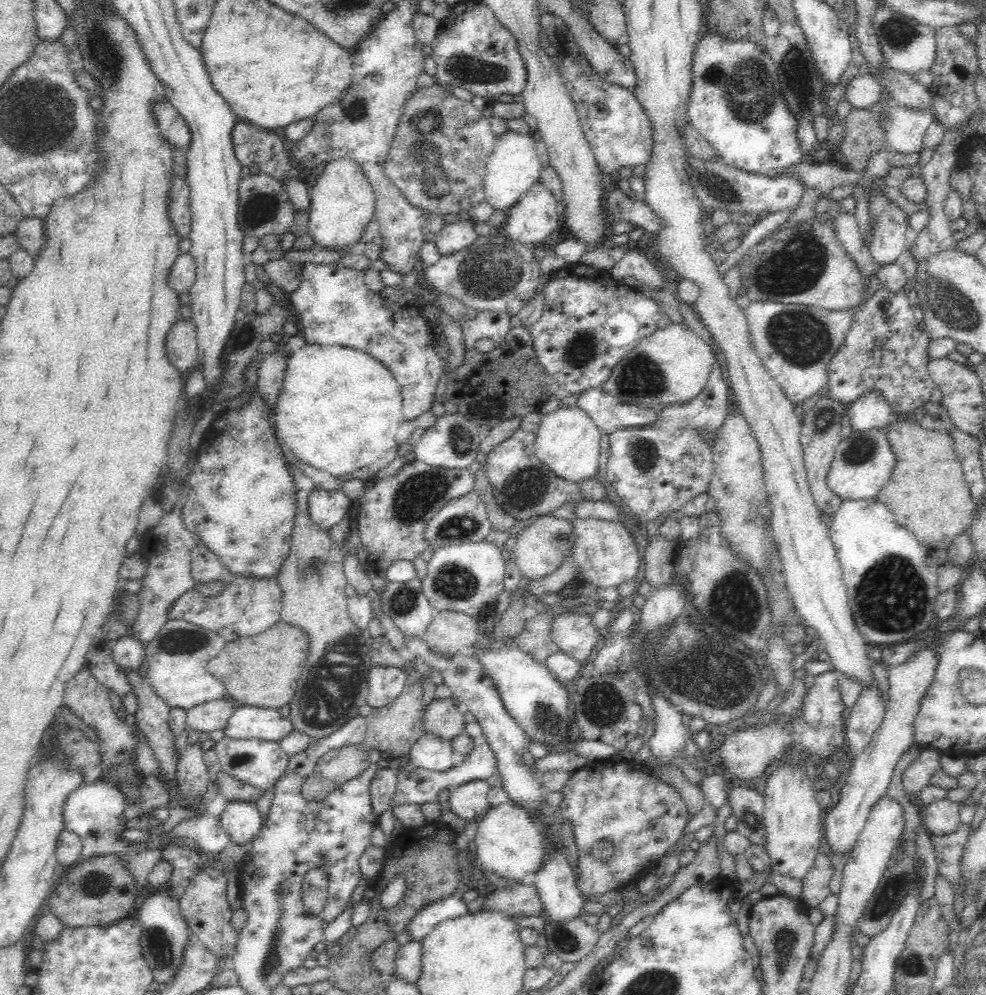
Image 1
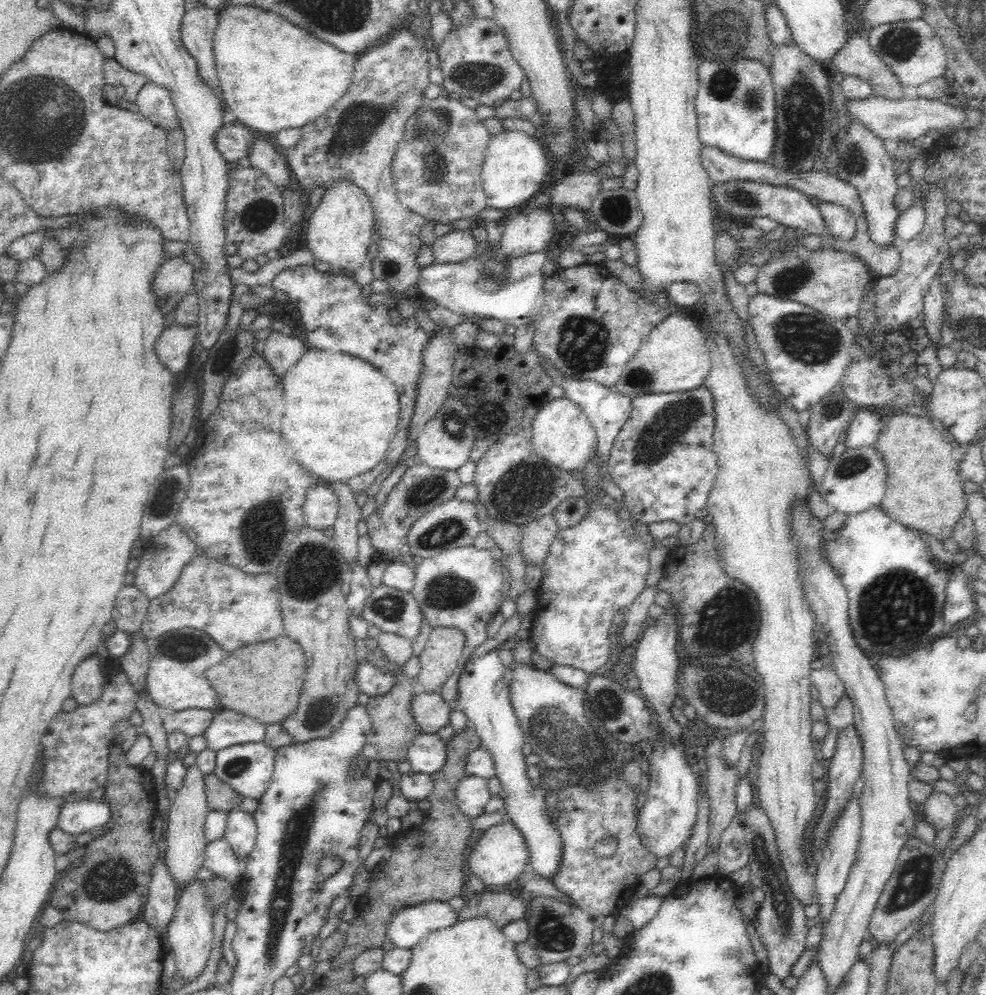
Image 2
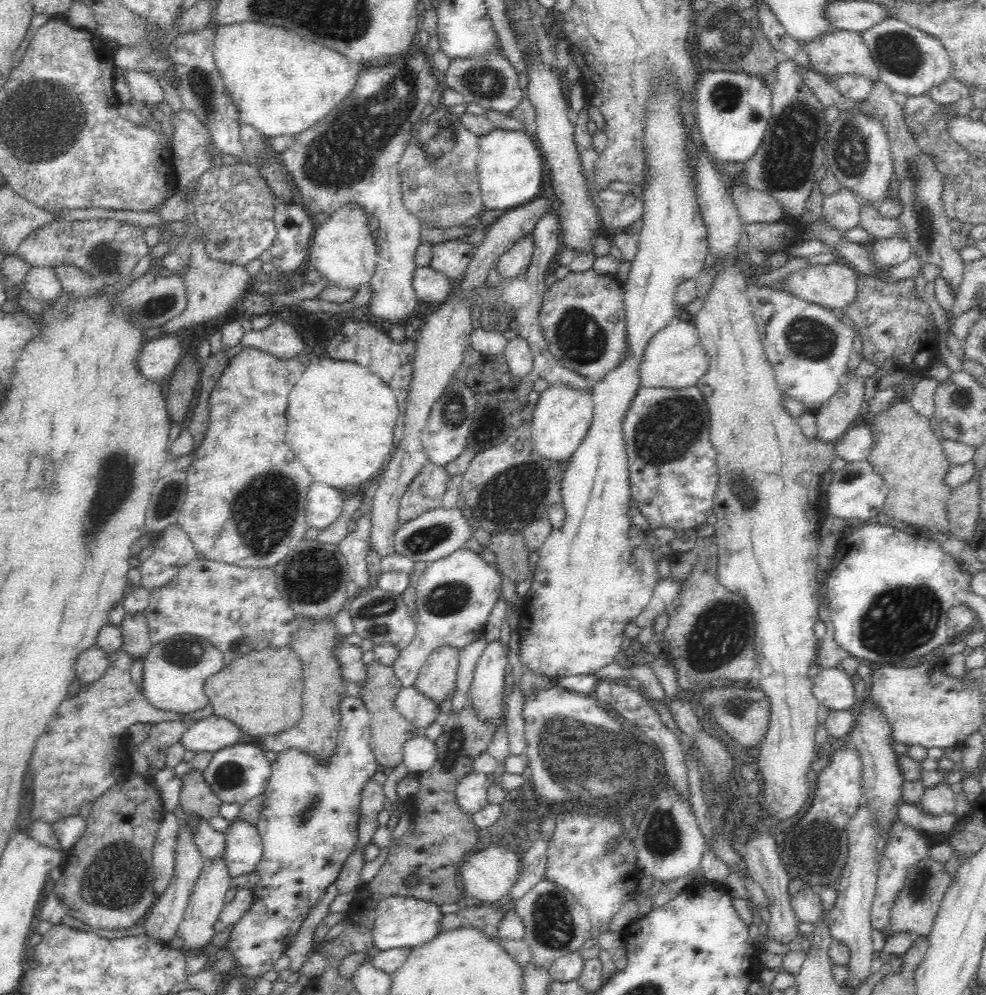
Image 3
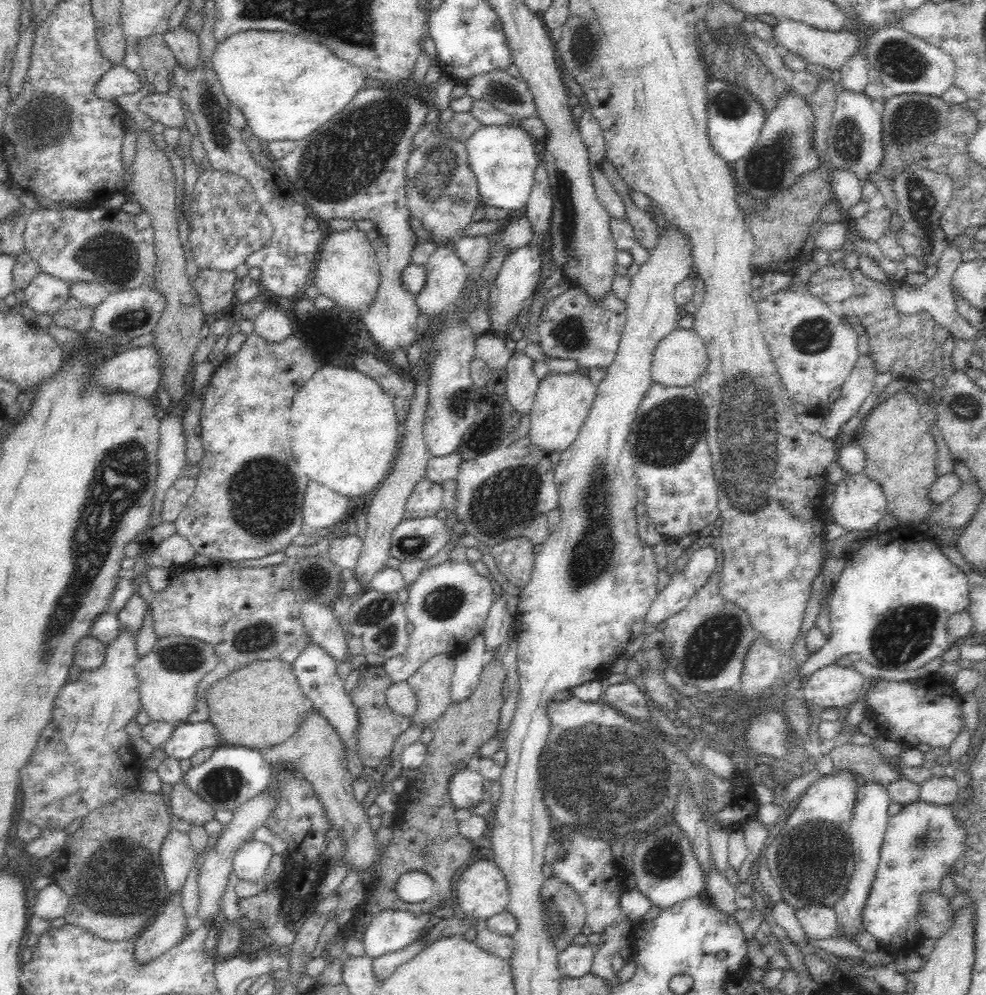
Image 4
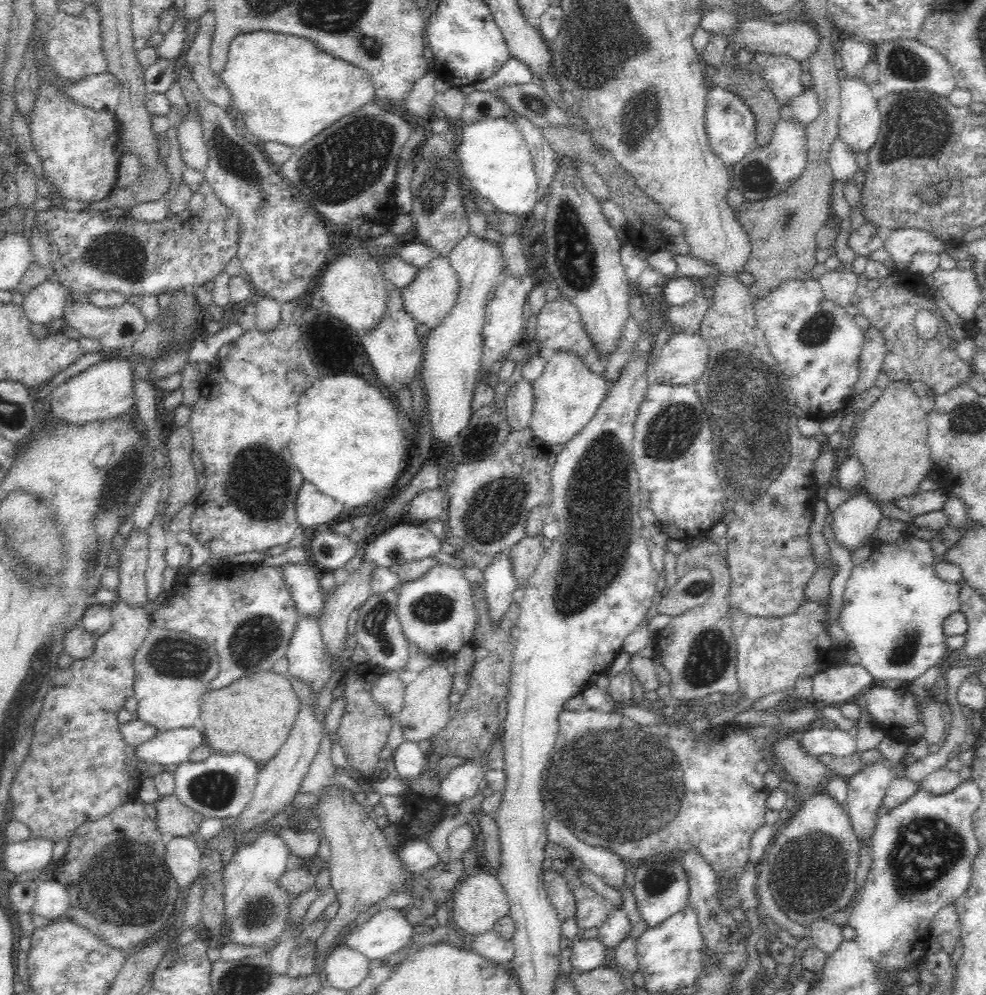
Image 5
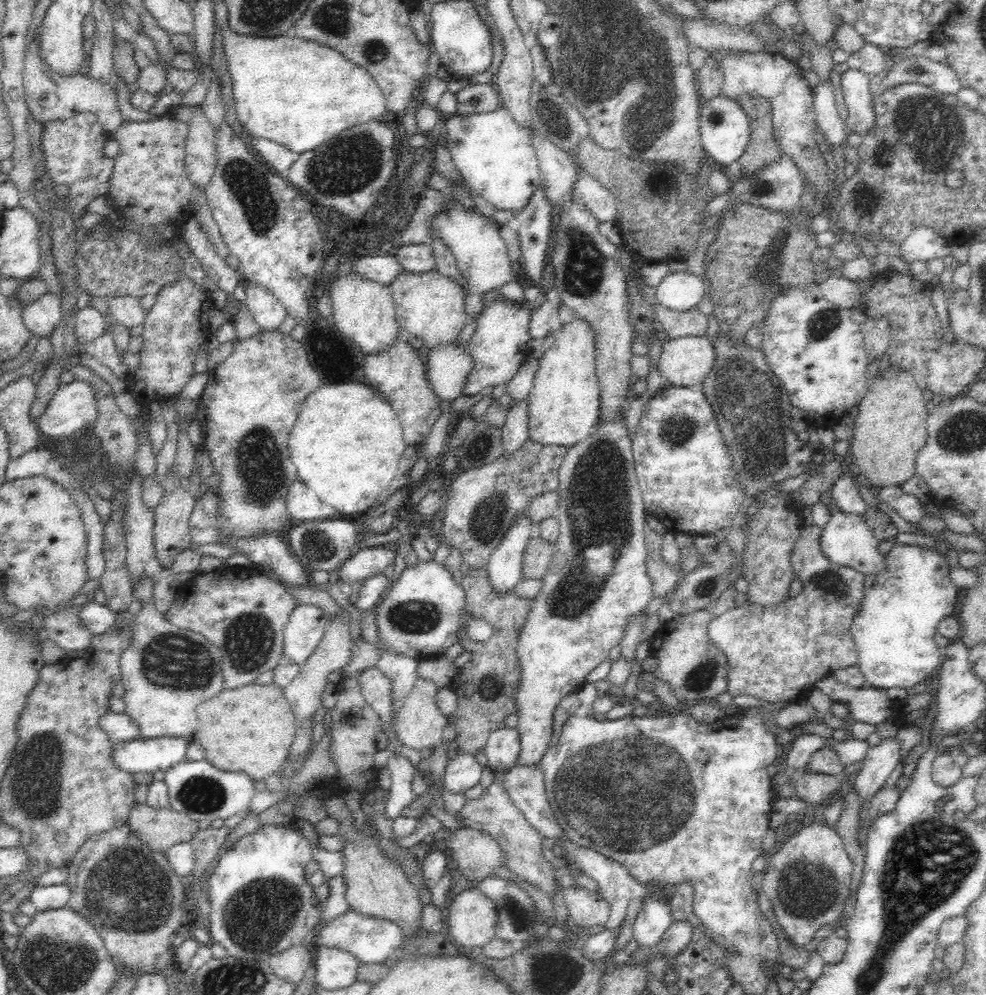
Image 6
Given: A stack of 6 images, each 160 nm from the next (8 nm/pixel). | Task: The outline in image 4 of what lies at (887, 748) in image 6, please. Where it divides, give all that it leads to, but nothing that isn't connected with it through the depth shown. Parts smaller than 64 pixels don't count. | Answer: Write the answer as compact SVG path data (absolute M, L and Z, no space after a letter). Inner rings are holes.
M865 780L858 786L856 790L856 798L854 798L854 808L849 826L850 840L854 850L854 876L848 884L846 894L842 896L840 902L836 902L833 910L838 915L838 931L840 934L844 932L846 937L854 940L854 935L865 930L862 923L862 910L866 903L867 895L870 893L871 883L874 881L878 864L879 855L884 842L884 834L886 832L886 824L888 822L888 805L890 804L887 787L874 781Z

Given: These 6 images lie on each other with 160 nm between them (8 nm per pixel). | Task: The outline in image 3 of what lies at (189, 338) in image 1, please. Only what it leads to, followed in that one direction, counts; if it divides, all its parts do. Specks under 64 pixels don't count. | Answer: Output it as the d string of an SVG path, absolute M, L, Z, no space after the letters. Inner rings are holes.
M162 334L143 342L134 364L147 380L165 382L176 369L180 354L182 348L178 337Z

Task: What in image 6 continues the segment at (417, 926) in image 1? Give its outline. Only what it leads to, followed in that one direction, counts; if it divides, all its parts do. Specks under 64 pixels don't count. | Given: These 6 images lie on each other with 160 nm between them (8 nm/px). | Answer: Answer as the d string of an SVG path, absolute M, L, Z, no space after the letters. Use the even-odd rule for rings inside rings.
M349 909L339 918L318 929L314 945L346 951L354 955L360 963L373 965L386 960L396 952L402 941L401 929L394 922L362 915L358 911Z

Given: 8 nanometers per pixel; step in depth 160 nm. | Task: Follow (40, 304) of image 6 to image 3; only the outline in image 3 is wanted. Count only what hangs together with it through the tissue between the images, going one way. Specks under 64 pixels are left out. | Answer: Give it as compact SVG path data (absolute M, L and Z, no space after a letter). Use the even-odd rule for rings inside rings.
M31 267L25 274L22 286L17 290L26 290L32 298L43 304L55 303L63 292L56 273L46 267Z

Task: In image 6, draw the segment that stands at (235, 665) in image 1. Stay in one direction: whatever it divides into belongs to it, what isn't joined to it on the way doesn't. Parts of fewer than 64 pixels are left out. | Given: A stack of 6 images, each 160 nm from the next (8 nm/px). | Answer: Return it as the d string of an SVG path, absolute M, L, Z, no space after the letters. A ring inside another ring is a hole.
M250 683L235 689L224 689L214 698L209 698L197 706L198 726L191 740L202 745L204 758L214 768L231 773L246 773L254 781L262 781L282 768L289 755L295 732L295 716L290 703L282 695L282 688L270 683L258 685Z

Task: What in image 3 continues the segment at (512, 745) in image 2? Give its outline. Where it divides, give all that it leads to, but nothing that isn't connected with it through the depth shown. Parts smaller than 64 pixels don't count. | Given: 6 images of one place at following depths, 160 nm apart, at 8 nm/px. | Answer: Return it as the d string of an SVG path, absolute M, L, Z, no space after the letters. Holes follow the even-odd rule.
M500 640L488 641L474 671L469 688L469 702L484 722L502 722L505 716L502 696L508 683L504 679L507 665L506 648Z

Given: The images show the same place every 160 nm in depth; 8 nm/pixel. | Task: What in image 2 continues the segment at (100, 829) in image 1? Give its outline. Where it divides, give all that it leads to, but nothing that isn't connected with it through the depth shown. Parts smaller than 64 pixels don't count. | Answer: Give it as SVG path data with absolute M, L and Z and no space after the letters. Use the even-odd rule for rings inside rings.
M82 799L66 803L60 809L56 826L72 836L99 829L110 820L110 807L104 799Z

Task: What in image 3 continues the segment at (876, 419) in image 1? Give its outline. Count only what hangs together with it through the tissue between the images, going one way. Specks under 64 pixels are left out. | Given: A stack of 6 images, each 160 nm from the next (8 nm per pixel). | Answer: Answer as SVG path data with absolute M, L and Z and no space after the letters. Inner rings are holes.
M866 418L859 420L857 425L850 426L847 432L835 442L837 457L847 463L867 460L873 444L870 424Z

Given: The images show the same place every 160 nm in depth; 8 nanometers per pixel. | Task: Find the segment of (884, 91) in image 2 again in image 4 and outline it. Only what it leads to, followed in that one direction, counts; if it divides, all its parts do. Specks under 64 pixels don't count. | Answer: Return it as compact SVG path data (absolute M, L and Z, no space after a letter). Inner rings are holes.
M780 19L777 26L774 26L772 35L773 42L788 49L796 56L802 57L809 66L822 64L824 68L839 70L850 56L854 56L860 50L858 38L852 32L839 31L829 32L828 30L817 30L812 26L790 19Z

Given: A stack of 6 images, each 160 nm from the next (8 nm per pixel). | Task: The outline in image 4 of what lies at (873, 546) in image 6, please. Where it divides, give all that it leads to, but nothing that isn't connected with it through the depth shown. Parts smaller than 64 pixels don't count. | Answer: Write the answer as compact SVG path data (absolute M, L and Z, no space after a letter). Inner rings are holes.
M863 472L846 474L836 482L833 494L833 523L846 532L871 533L887 513L882 487Z

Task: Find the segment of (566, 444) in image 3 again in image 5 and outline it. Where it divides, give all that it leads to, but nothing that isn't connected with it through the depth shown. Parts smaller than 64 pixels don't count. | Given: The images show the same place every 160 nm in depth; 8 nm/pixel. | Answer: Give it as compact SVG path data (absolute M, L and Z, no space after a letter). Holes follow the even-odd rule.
M556 350L547 353L546 367L542 371L542 375L531 384L535 398L533 416L529 427L534 437L540 442L544 442L547 447L564 445L566 442L572 441L594 418L598 408L605 401L610 388L610 383L606 382L605 378L600 378L598 374L590 370L589 361L582 359L577 352L570 352L569 350Z

